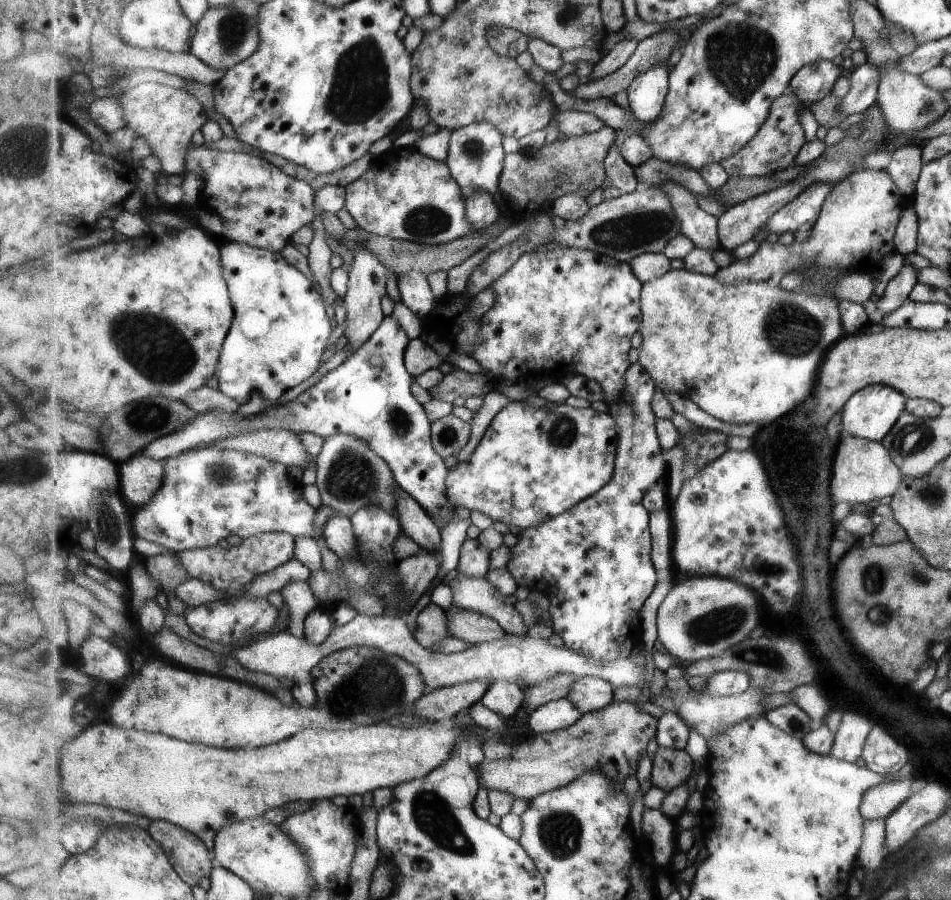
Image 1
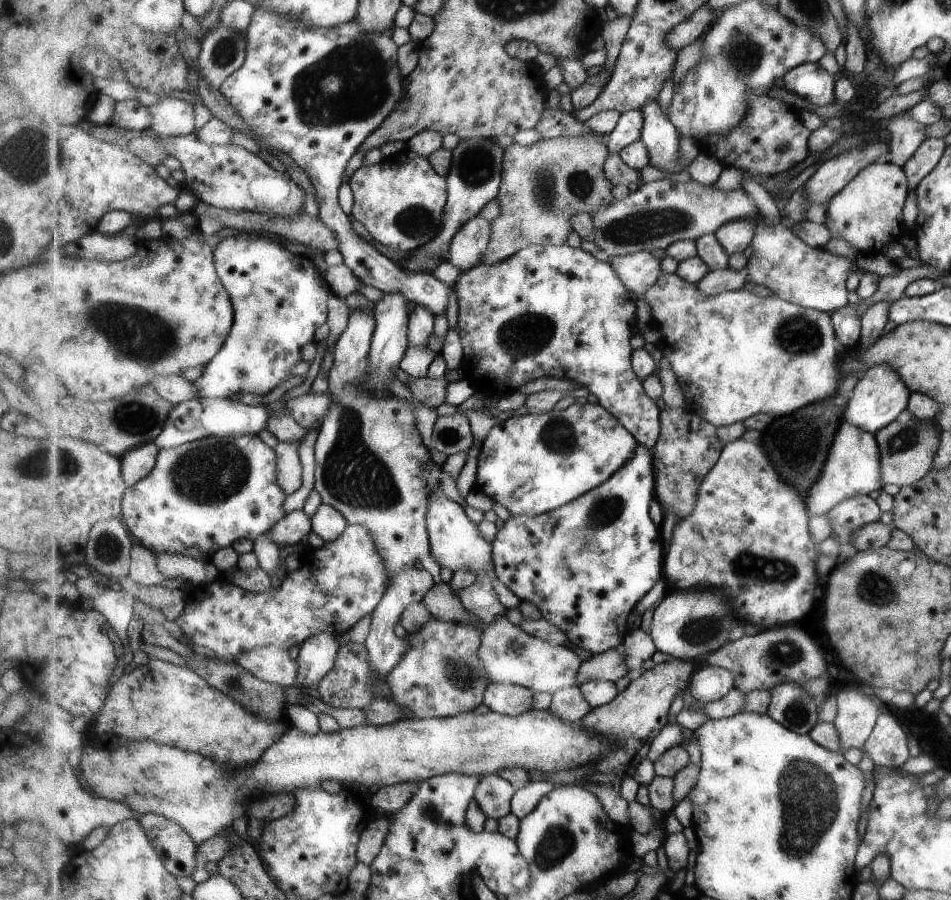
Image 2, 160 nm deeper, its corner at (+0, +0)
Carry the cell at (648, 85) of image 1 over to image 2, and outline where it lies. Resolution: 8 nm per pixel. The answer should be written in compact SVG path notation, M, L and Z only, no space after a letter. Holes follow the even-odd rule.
M658 98L646 104L641 111L646 118L642 130L642 139L648 146L651 155L650 164L667 174L681 172L682 166L678 163L680 160L681 134L676 124L673 124L673 121L664 113Z

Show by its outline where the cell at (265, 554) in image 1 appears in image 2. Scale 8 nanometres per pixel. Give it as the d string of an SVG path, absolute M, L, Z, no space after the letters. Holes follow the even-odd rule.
M292 510L285 515L270 532L270 539L280 548L285 545L297 545L303 542L312 531L312 518L305 514L305 510Z

